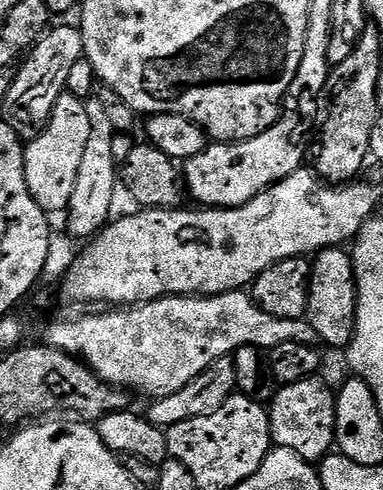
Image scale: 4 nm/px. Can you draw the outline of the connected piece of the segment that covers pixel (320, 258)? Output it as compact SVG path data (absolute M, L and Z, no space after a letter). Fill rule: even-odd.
M327 247L325 251L316 252L311 265L306 316L308 324L325 348L347 349L356 332L356 274L351 254L344 247Z

